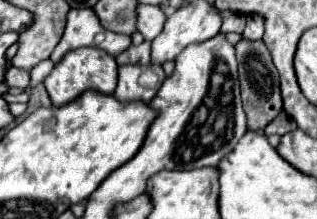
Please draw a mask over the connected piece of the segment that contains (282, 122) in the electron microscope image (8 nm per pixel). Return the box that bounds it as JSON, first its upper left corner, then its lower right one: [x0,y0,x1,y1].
[265,110,297,136]

